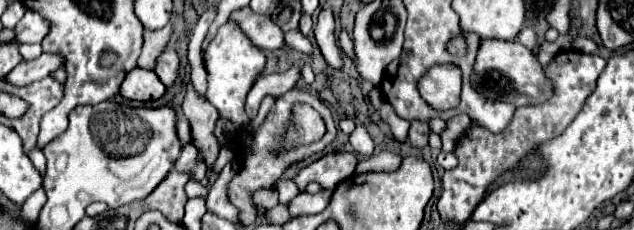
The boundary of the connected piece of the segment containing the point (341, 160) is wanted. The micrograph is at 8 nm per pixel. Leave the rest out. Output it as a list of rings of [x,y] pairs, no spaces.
[[[328,153],[312,165],[300,169],[298,175],[292,177],[292,181],[298,185],[300,193],[306,191],[306,185],[310,181],[318,181],[324,189],[336,189],[338,183],[354,175],[356,165],[358,157],[354,153]]]

